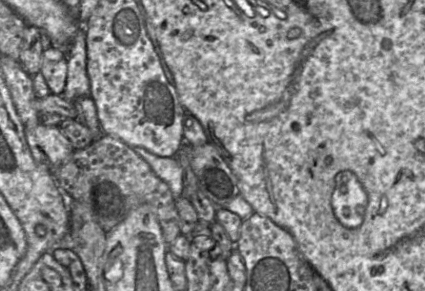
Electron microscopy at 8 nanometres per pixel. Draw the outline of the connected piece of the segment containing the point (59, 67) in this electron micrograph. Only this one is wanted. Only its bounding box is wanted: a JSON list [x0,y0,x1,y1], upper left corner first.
[40,46,67,95]

